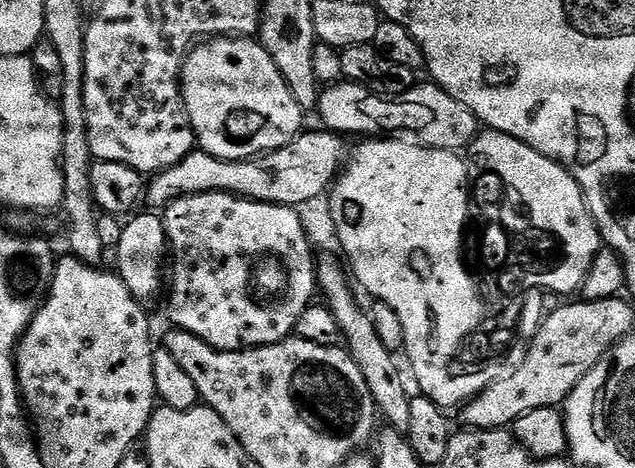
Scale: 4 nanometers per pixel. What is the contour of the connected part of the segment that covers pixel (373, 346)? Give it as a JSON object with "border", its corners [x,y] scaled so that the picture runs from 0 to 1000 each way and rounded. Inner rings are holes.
{"border":[[[504,545],[498,566],[498,611],[502,628],[510,630],[509,645],[526,669],[535,697],[535,712],[545,748],[554,769],[570,788],[570,806],[576,806],[576,823],[583,831],[583,848],[589,848],[597,893],[622,921],[639,925],[646,917],[646,865],[649,853],[643,844],[643,827],[624,786],[625,761],[602,729],[595,729],[595,712],[589,703],[589,686],[578,662],[567,658],[561,630],[554,624],[556,598],[545,577],[543,564],[523,545]]]}

